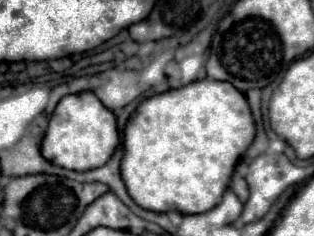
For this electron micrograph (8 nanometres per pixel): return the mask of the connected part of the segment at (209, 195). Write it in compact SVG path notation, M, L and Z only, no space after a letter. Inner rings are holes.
M193 81L139 103L125 127L121 175L129 195L143 209L205 213L221 201L235 165L253 139L255 121L243 93L227 81Z

